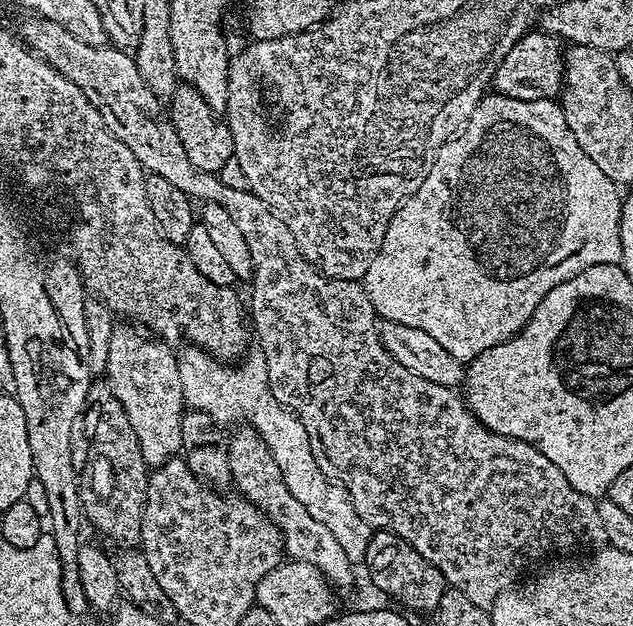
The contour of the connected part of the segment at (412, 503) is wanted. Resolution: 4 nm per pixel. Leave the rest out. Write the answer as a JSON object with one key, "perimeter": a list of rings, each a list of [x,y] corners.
{"perimeter":[[[29,17],[29,20],[22,25],[21,31],[19,30],[19,38],[30,51],[48,61],[63,77],[67,77],[67,81],[71,81],[75,85],[79,85],[79,89],[83,89],[83,97],[87,97],[87,101],[91,105],[95,105],[99,117],[103,117],[103,125],[111,134],[119,137],[123,141],[123,145],[127,145],[127,149],[131,149],[131,153],[135,153],[135,161],[139,161],[139,165],[146,173],[171,181],[171,185],[183,189],[183,193],[194,201],[200,201],[202,204],[218,203],[220,207],[227,209],[227,213],[231,213],[235,225],[243,232],[243,238],[247,241],[247,249],[251,249],[253,296],[247,299],[247,311],[251,316],[251,327],[255,332],[256,342],[257,339],[261,342],[259,354],[263,356],[267,365],[271,393],[275,397],[275,401],[279,401],[281,407],[286,407],[301,422],[303,429],[307,429],[307,437],[311,441],[311,449],[319,469],[347,492],[351,505],[355,505],[355,513],[359,513],[359,517],[363,517],[363,521],[367,521],[370,529],[390,531],[403,541],[410,543],[428,563],[435,565],[435,569],[439,569],[439,573],[443,573],[449,587],[459,589],[459,593],[463,593],[463,597],[475,601],[475,605],[486,609],[492,608],[496,599],[505,591],[510,590],[532,563],[537,563],[540,559],[547,558],[548,555],[557,555],[560,551],[573,553],[576,552],[573,551],[576,547],[589,546],[589,548],[596,549],[605,543],[603,521],[599,521],[598,500],[571,489],[567,477],[563,477],[563,473],[559,473],[559,468],[551,465],[551,461],[547,461],[547,457],[543,457],[539,448],[532,447],[529,443],[518,439],[488,431],[473,416],[473,412],[465,406],[464,398],[454,388],[435,385],[435,381],[415,377],[415,373],[411,373],[411,369],[403,369],[403,365],[399,365],[399,361],[395,361],[395,357],[391,357],[391,353],[387,353],[387,349],[381,343],[379,316],[374,311],[364,286],[358,280],[328,279],[326,275],[322,275],[317,268],[310,266],[301,255],[301,251],[295,245],[295,237],[291,233],[291,229],[287,229],[287,225],[283,225],[280,217],[266,203],[259,201],[259,197],[255,197],[253,191],[241,185],[228,187],[221,180],[220,174],[197,171],[195,165],[191,165],[191,161],[187,161],[187,153],[183,150],[183,145],[179,145],[179,133],[175,133],[173,122],[170,121],[162,100],[151,93],[151,89],[147,89],[147,83],[143,81],[143,77],[139,77],[137,60],[128,50],[112,45],[92,47],[87,45],[87,41],[79,41],[79,37],[71,37],[71,33],[67,33],[67,29],[63,29],[63,25],[40,17]]]}

